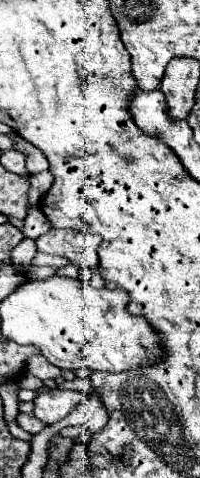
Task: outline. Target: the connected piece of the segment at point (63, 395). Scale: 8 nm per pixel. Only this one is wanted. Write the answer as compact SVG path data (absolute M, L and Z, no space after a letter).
M62 389L46 391L34 399L36 405L34 415L46 425L54 425L60 419L64 419L70 411L74 411L82 401L84 395L78 391L62 391Z

